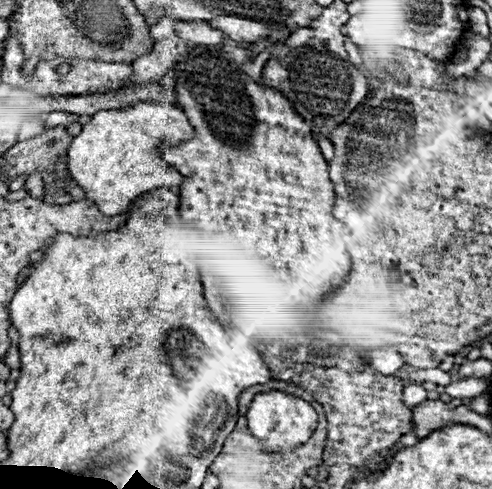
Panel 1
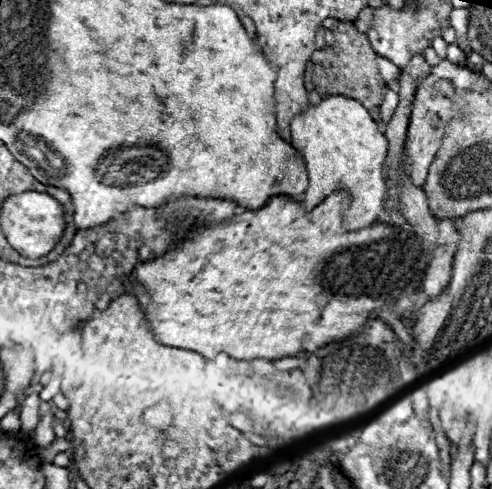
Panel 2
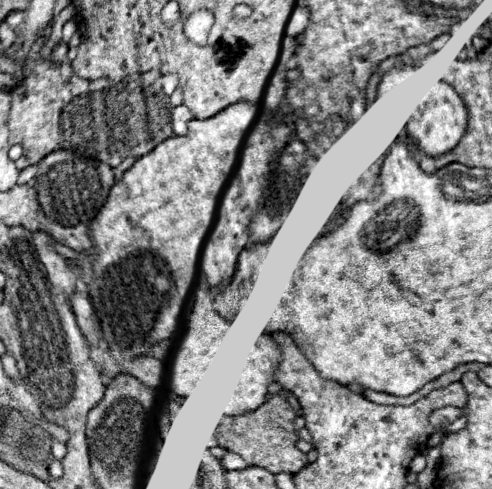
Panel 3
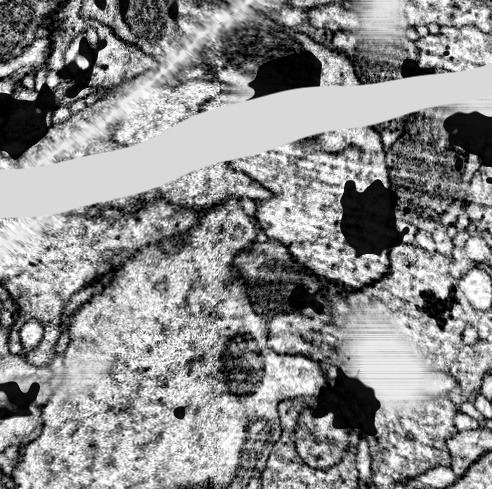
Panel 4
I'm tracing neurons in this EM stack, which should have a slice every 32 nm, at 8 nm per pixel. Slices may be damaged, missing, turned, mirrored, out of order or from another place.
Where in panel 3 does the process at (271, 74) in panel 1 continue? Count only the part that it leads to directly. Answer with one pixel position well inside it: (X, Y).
(60, 200)

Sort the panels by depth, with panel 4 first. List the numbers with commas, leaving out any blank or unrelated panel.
4, 3, 2, 1

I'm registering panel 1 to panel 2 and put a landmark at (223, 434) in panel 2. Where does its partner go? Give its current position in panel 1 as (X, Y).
(424, 194)

